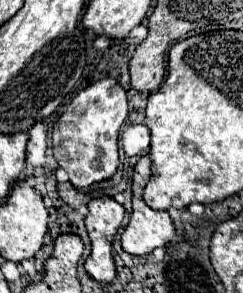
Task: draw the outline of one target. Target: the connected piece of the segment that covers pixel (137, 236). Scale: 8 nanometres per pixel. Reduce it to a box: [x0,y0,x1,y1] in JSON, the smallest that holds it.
[122,156,176,256]

